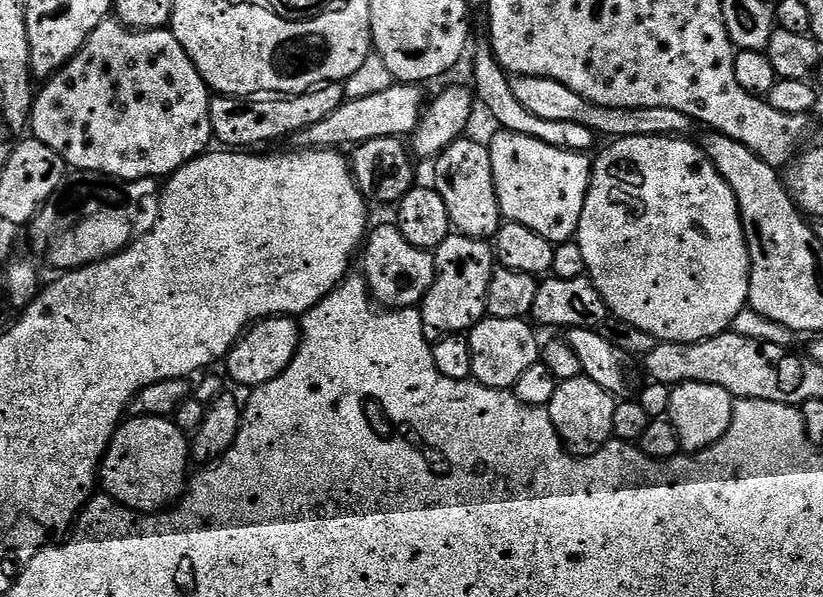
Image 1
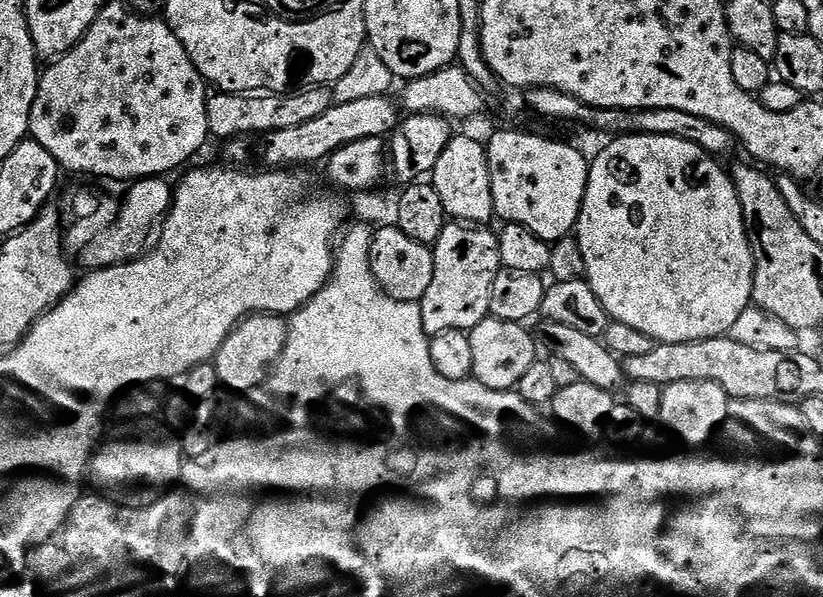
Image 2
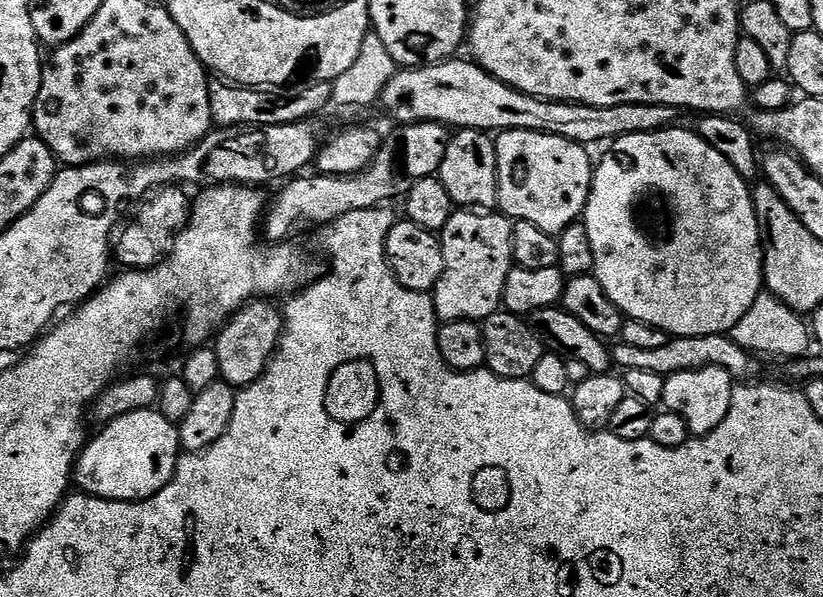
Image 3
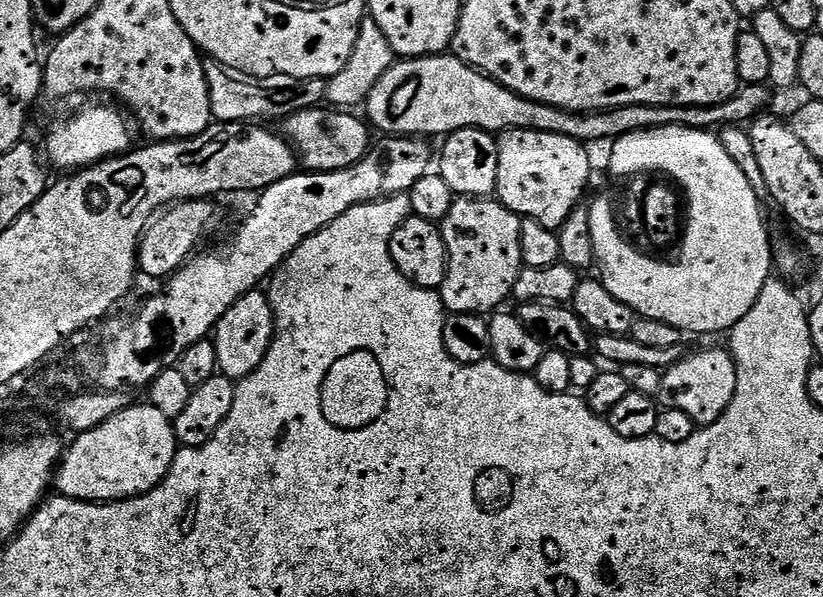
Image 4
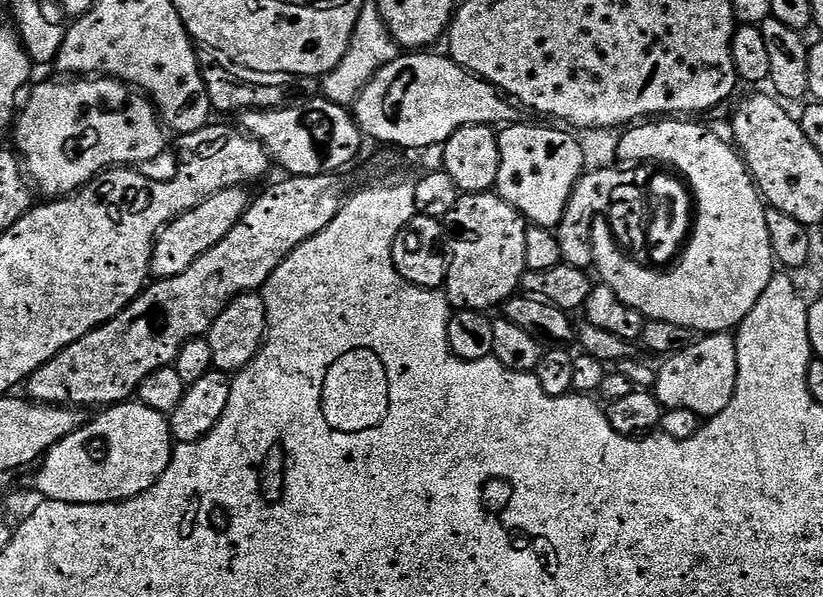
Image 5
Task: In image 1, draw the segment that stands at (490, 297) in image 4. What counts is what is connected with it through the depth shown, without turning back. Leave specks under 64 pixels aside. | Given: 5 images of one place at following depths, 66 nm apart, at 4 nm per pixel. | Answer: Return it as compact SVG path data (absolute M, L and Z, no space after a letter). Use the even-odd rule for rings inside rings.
M453 234L435 248L434 255L434 286L430 286L423 304L419 305L424 327L432 334L467 334L477 322L485 319L488 311L488 291L494 271L493 245L487 240Z

